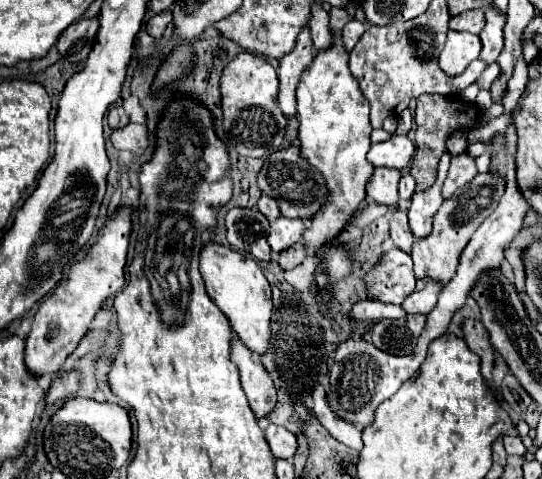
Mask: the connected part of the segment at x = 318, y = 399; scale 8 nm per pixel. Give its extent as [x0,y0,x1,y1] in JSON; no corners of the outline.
[311,387,363,451]

